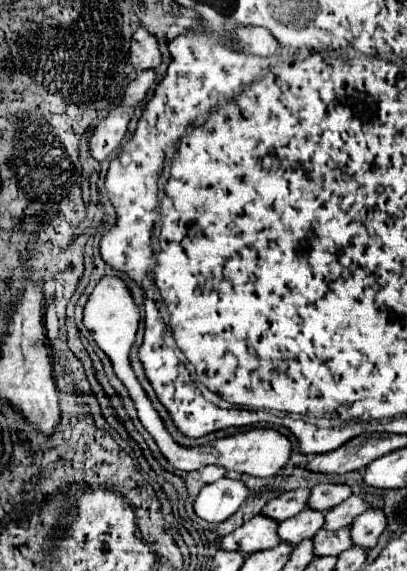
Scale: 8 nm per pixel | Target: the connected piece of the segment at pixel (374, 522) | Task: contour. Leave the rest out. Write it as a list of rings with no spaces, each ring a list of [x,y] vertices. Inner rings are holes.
[[[367,509],[351,523],[351,543],[361,549],[373,549],[385,525],[387,519],[381,511]]]

